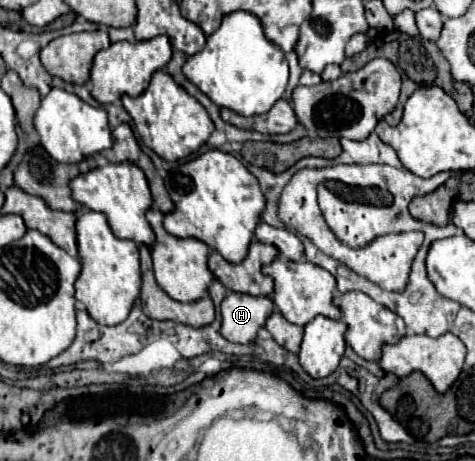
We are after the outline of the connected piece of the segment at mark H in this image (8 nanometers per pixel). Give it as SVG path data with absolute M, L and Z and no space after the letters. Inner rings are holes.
M229 293L221 303L221 335L233 343L251 343L271 313L271 297Z

